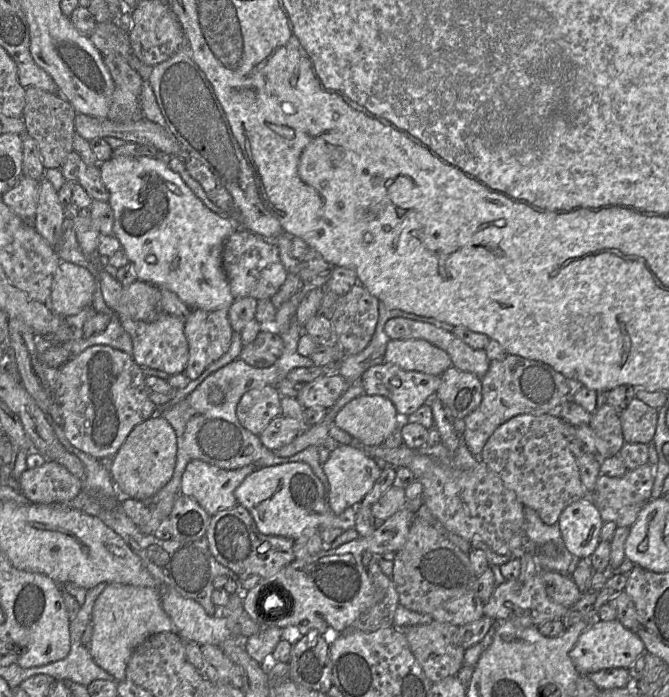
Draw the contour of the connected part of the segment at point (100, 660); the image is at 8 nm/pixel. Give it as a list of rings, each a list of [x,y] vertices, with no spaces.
[[[109,583],[96,599],[92,610],[90,653],[94,662],[116,681],[126,679],[127,663],[134,650],[148,637],[173,632],[171,619],[161,605],[158,589]]]

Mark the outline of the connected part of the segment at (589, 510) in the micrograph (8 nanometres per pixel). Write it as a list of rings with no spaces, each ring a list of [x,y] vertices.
[[[589,496],[573,502],[561,513],[558,524],[568,550],[577,558],[590,558],[600,543],[604,524]]]

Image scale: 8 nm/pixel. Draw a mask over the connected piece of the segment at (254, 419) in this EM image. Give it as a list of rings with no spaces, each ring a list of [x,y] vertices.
[[[271,385],[244,393],[236,408],[240,424],[259,436],[273,418],[281,415],[281,397]]]

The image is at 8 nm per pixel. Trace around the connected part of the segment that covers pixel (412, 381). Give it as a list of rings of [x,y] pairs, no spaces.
[[[384,362],[367,369],[361,381],[364,394],[384,396],[393,403],[399,416],[409,416],[436,393],[441,379]]]

